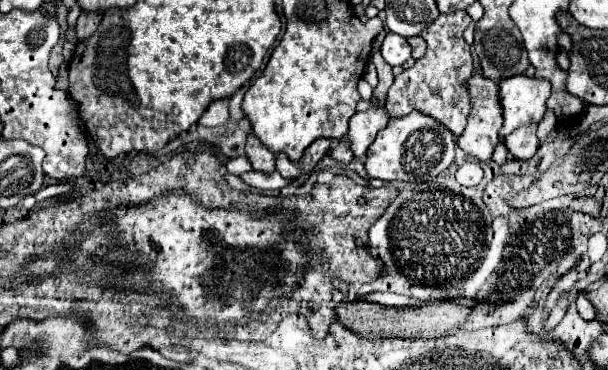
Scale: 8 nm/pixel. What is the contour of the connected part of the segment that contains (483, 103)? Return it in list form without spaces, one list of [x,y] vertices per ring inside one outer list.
[[[473,73],[473,79],[469,79],[469,91],[471,113],[465,131],[457,139],[457,145],[479,161],[491,161],[493,151],[501,141],[499,129],[503,127],[497,83],[491,83],[489,79],[483,79],[483,75]]]

